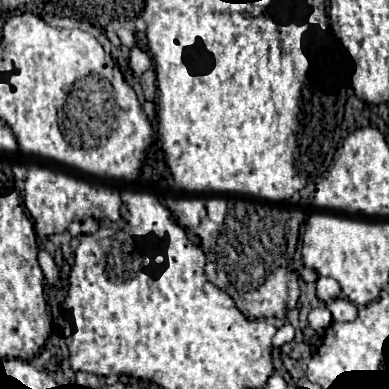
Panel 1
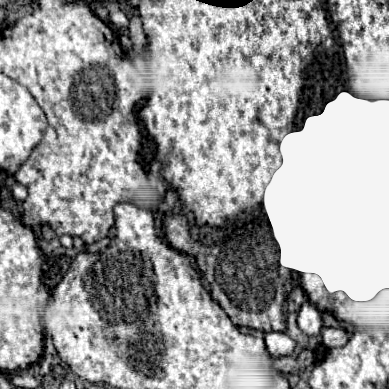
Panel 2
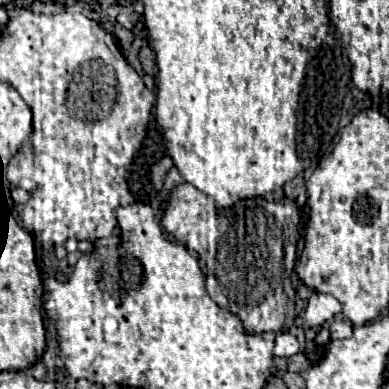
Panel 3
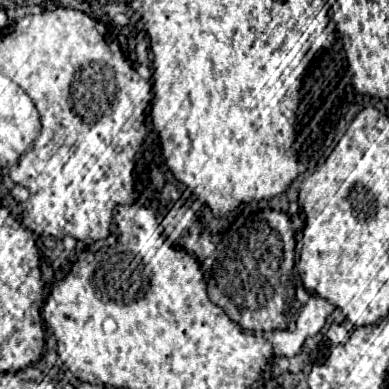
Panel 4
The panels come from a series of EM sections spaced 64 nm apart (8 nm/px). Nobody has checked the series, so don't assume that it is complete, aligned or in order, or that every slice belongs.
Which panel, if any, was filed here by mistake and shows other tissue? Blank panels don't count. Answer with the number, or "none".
none

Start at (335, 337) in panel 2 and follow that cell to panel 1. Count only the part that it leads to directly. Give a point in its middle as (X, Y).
(344, 311)

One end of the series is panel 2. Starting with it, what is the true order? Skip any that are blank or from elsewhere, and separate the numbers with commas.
2, 4, 3, 1

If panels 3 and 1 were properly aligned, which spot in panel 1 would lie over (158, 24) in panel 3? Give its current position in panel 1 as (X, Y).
(157, 39)

